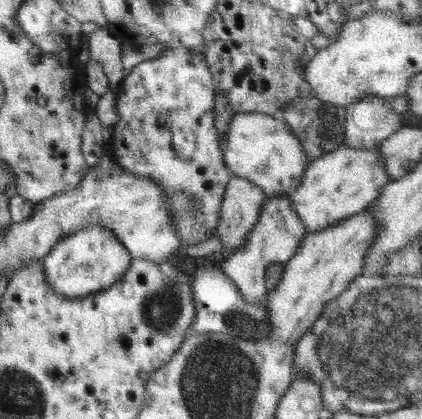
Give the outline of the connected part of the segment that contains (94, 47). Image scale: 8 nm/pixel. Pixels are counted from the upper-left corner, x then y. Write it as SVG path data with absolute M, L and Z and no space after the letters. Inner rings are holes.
M104 27L98 28L86 37L89 38L90 61L100 62L107 76L109 88L117 90L125 77L120 60L120 41Z

